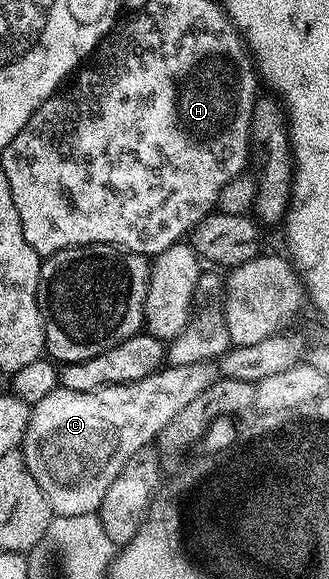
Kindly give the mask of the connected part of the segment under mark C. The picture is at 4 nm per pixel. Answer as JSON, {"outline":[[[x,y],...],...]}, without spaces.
{"outline":[[[211,360],[190,362],[190,366],[164,366],[159,372],[150,374],[138,382],[129,384],[108,384],[97,392],[75,392],[56,387],[42,402],[31,405],[32,417],[26,426],[22,451],[34,482],[42,486],[49,508],[57,516],[99,513],[102,498],[110,490],[110,482],[126,466],[126,462],[136,452],[147,449],[156,437],[189,402],[194,402],[202,390],[206,390],[218,378],[218,368]]]}

